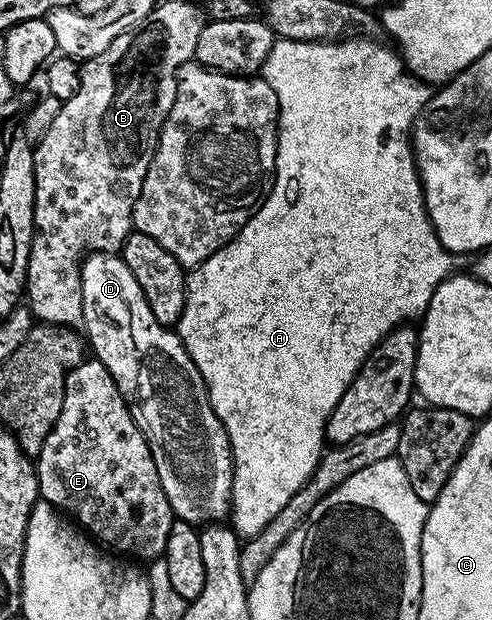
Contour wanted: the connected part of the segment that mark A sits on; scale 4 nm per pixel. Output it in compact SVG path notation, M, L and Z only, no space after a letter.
M362 35L336 42L276 40L261 70L263 80L273 87L279 100L279 146L275 148L274 178L251 218L239 228L239 234L187 273L185 307L181 311L177 332L197 371L201 371L209 403L229 435L233 459L229 521L240 535L261 531L261 527L265 527L265 523L269 523L269 519L273 519L273 515L289 503L293 492L291 481L302 483L311 478L311 472L317 467L319 455L325 448L328 417L365 359L379 346L381 339L389 335L389 331L422 318L429 299L433 299L433 291L437 291L439 284L452 272L452 254L437 239L435 228L427 218L423 184L419 181L419 168L415 166L413 134L429 104L429 85L409 72L402 56L394 48L386 49L377 42Z

